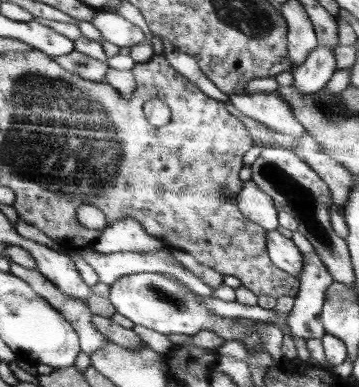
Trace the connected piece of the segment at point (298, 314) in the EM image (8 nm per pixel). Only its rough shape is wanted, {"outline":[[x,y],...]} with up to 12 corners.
{"outline":[[297,229],[300,289],[284,324],[293,340],[325,334],[320,312],[335,281]]}

